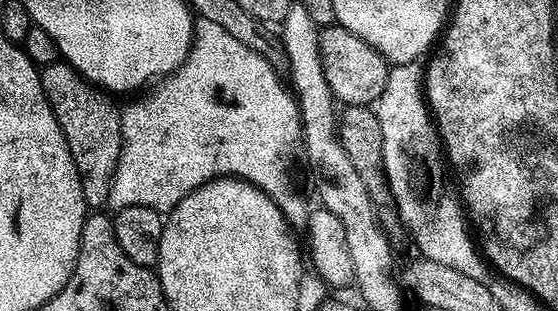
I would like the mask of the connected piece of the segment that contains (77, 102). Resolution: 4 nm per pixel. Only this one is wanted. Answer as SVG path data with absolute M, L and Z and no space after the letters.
M60 59L40 72L41 87L57 115L57 123L69 143L69 151L81 179L81 191L88 210L99 211L107 205L113 187L113 175L123 146L121 109L99 86L85 80L72 65Z

